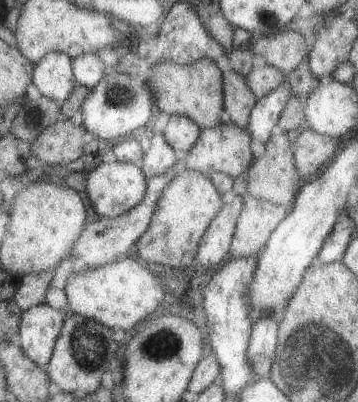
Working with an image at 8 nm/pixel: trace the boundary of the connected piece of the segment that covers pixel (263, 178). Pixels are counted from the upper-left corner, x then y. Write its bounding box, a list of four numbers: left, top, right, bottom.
[248,132,300,205]

